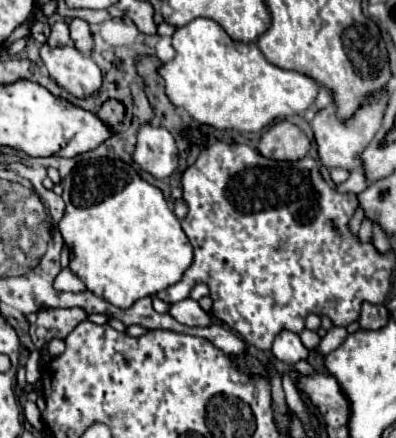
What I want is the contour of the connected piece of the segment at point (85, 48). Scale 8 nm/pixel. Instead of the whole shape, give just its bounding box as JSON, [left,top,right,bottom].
[70,18,94,54]

